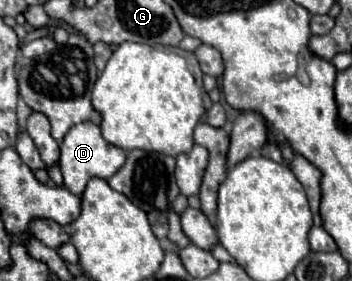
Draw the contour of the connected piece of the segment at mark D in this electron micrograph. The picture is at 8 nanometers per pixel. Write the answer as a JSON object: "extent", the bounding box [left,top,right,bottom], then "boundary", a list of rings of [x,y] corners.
{"extent":[59,121,127,195],"boundary":[[[89,121],[85,123],[79,123],[75,127],[69,129],[69,133],[65,135],[63,143],[61,143],[61,159],[59,159],[59,167],[61,167],[61,173],[63,173],[63,179],[65,179],[65,187],[75,193],[75,195],[81,195],[87,181],[91,177],[99,177],[99,179],[109,179],[113,177],[125,163],[127,159],[127,153],[111,143],[107,143],[101,135],[101,129]]]}

